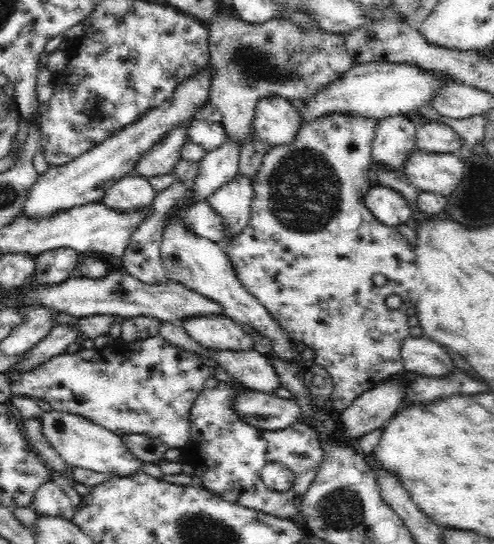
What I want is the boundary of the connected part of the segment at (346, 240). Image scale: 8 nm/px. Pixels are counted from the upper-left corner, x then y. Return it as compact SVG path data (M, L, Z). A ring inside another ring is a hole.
M329 114L310 122L305 122L297 133L295 133L295 137L293 137L293 141L291 143L287 143L287 145L275 145L275 147L269 147L267 151L265 151L265 155L263 155L263 159L261 159L261 165L255 173L254 177L251 178L251 188L253 188L253 200L251 202L250 207L250 220L249 223L245 226L245 229L227 246L224 246L226 250L226 254L229 256L231 260L233 269L239 278L239 281L244 285L244 288L248 290L250 294L253 294L253 297L257 298L261 305L267 308L267 312L271 314L271 318L279 324L279 328L283 330L283 332L287 332L287 336L289 336L289 340L296 343L304 343L305 349L309 348L313 351L313 359L315 365L321 367L332 379L334 385L334 393L331 395L330 402L328 406L334 412L334 414L339 414L347 407L350 407L353 404L353 401L360 397L365 391L371 389L373 385L377 385L377 383L383 383L383 381L387 381L389 377L393 375L397 375L397 373L402 373L405 370L404 361L401 355L401 346L402 341L405 341L405 338L409 337L409 325L407 325L407 311L410 307L409 300L407 300L407 291L411 289L411 283L408 282L409 275L407 271L409 271L409 259L411 259L411 248L409 248L410 243L406 241L406 239L401 236L396 229L396 227L391 227L390 225L385 225L381 223L374 215L370 212L370 209L365 207L363 203L363 197L366 193L367 189L371 187L371 183L369 182L369 178L367 177L367 173L369 173L369 169L371 168L371 159L372 159L372 143L373 143L373 135L375 135L375 125L377 120L363 118L361 116L345 116L343 114ZM375 275L384 275L387 278L387 284L383 287L376 287L373 284L373 277ZM389 295L399 295L402 300L402 304L397 309L391 309L385 304L385 299L389 297Z

